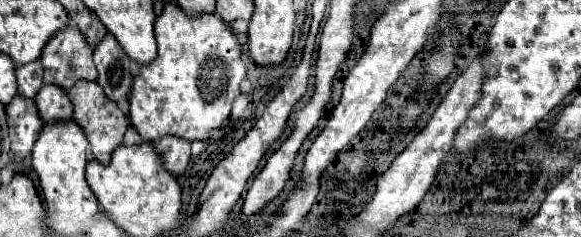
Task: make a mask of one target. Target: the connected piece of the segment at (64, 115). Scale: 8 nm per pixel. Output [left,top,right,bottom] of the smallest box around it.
[37,84,73,124]

